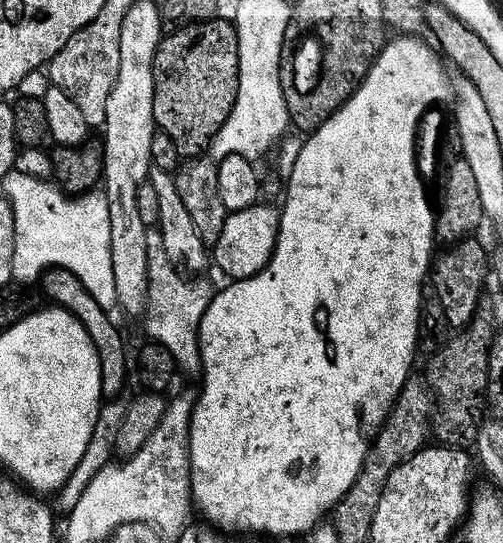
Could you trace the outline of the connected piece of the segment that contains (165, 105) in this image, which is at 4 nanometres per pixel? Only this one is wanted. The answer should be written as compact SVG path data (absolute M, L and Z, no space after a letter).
M211 18L170 29L165 42L159 43L151 54L149 114L154 125L169 136L181 158L200 157L210 147L238 95L238 52L221 43L221 38L234 37L234 23Z

